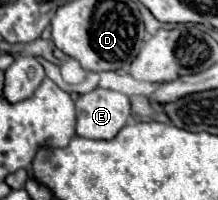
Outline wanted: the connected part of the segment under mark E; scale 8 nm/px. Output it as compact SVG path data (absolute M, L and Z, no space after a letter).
M93 90L75 100L77 136L93 140L113 140L129 122L129 98L113 90Z

